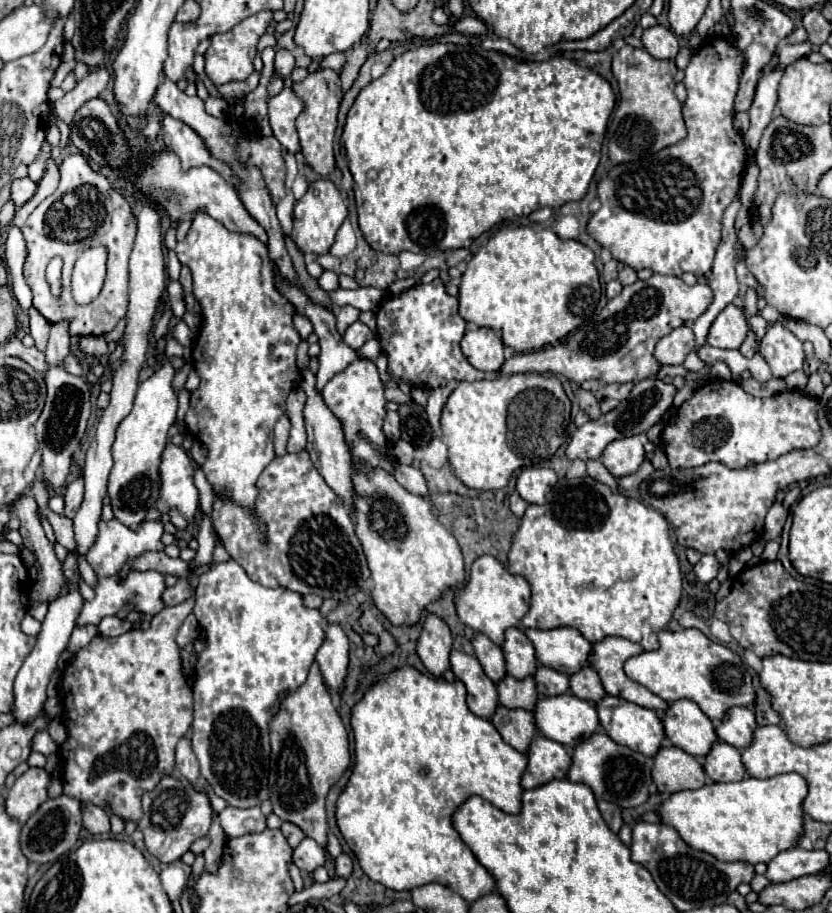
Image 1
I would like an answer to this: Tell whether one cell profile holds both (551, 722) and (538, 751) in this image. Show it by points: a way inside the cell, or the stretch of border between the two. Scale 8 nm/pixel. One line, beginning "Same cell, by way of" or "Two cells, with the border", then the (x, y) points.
Two cells, with the border (538, 733), (541, 733), (545, 738), (550, 738), (555, 740), (555, 742), (559, 742), (559, 744), (563, 744), (563, 746), (569, 749)

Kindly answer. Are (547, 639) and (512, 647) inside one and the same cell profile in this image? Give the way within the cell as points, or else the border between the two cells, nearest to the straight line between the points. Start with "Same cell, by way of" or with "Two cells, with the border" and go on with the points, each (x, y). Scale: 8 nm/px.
Two cells, with the border (520, 626), (520, 629), (527, 635), (527, 638), (529, 638), (531, 644), (533, 645), (533, 648), (535, 649), (535, 658), (538, 662), (538, 665)

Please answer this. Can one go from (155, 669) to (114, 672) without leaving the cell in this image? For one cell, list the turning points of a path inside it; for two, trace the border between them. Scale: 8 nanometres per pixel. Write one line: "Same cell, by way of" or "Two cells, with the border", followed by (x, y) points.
Same cell, by way of (127, 688)

